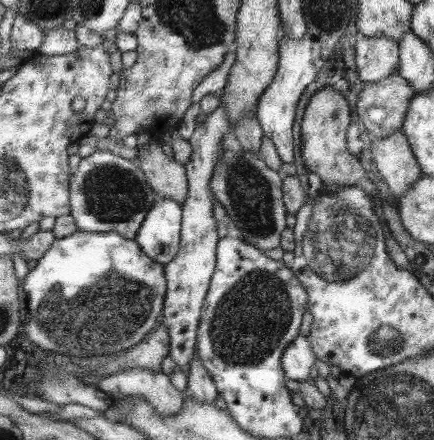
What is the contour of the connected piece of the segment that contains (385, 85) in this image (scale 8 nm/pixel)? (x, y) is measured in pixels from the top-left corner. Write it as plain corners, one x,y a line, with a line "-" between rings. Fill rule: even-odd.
397,72
391,73
391,76
381,81
368,82
358,94
355,114
371,139
386,138
395,131
402,132
407,109
415,95
406,79
401,78

